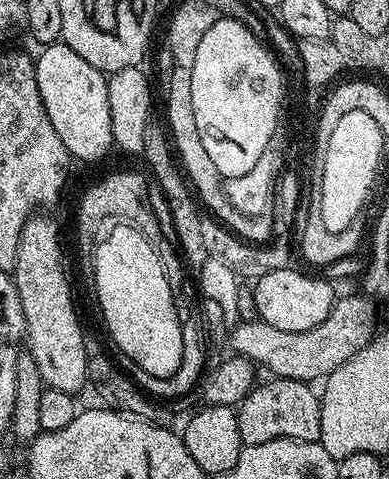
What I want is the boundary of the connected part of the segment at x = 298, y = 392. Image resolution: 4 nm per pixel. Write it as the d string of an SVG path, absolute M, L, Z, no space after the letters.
M268 378L268 383L252 386L251 392L238 404L239 428L244 447L265 445L265 441L296 439L318 443L321 437L321 399L316 388L299 379Z

